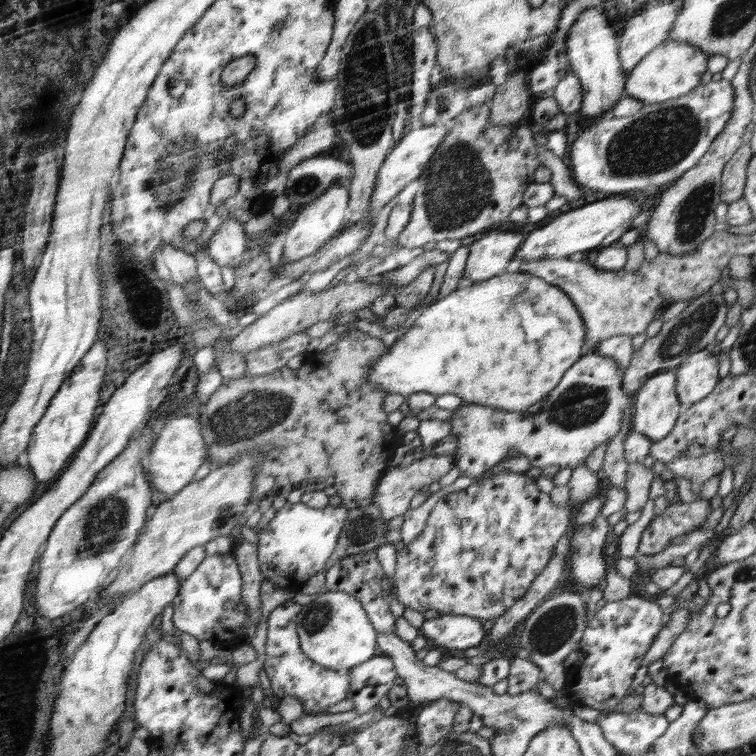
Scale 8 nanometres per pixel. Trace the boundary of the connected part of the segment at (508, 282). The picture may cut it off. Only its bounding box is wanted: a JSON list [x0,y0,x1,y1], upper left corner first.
[368,272,586,412]

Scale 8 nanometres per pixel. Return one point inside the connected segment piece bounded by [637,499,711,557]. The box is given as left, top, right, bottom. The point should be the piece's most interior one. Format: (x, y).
(680, 519)

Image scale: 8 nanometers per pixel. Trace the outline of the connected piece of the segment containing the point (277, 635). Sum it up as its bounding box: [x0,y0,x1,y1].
[264,600,352,715]

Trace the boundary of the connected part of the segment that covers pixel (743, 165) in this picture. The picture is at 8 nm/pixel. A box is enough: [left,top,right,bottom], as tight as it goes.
[721,144,753,204]

